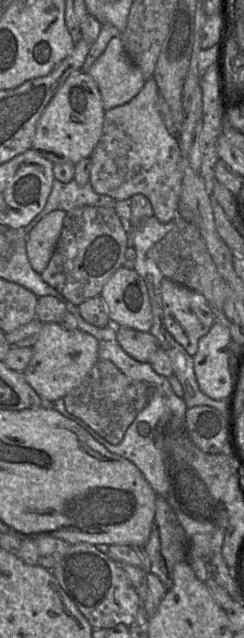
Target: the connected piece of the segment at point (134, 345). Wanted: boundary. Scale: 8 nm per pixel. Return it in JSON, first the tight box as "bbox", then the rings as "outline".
{"bbox":[116,327,159,363],"outline":[[[116,327],[116,339],[120,347],[139,362],[149,363],[149,359],[159,348],[157,340],[149,331]]]}

